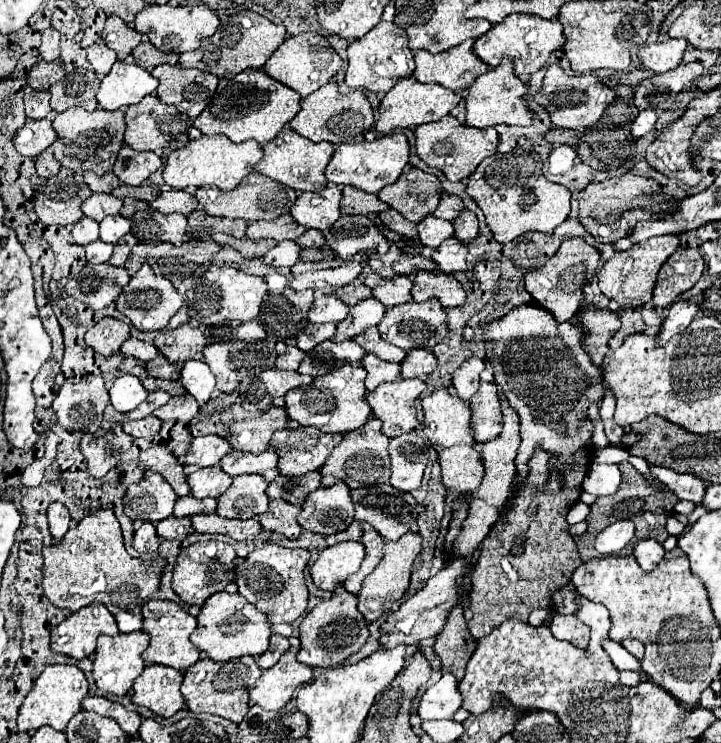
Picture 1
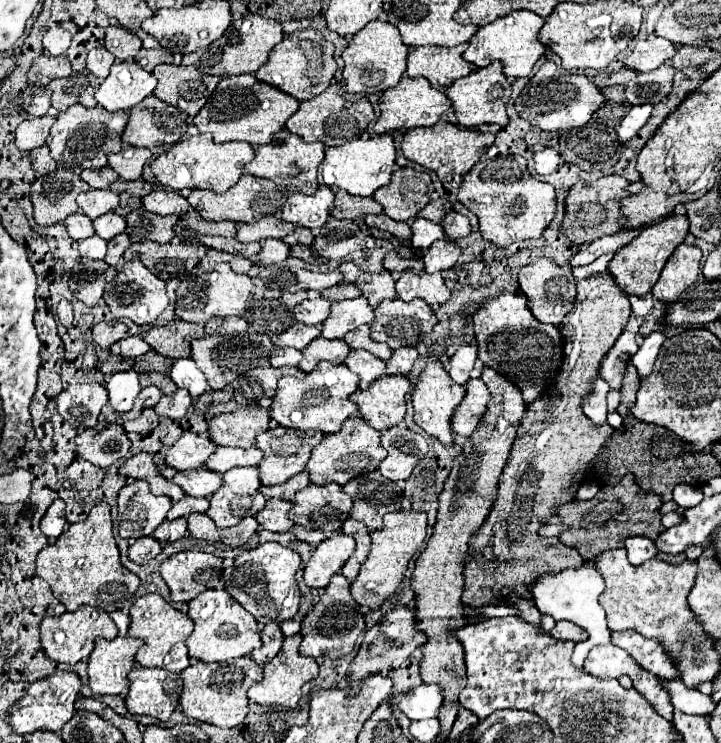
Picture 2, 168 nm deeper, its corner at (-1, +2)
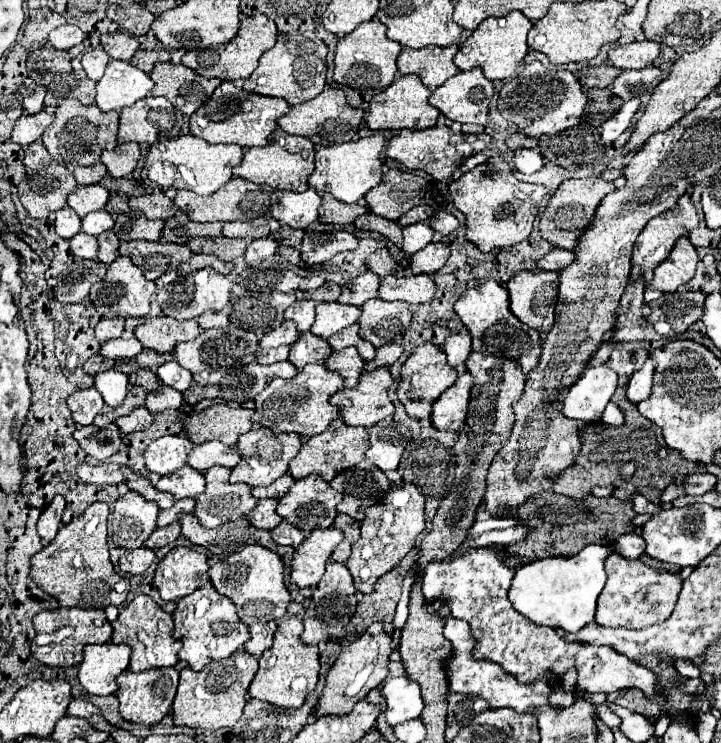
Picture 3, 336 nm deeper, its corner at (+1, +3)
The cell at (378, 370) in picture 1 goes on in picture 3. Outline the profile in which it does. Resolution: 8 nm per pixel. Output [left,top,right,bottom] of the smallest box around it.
[326,346,366,388]

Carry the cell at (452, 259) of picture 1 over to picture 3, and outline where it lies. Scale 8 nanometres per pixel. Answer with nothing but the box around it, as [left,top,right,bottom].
[412,242,450,274]

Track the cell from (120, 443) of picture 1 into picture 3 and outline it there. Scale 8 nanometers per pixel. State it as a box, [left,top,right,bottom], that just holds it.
[74,424,122,462]

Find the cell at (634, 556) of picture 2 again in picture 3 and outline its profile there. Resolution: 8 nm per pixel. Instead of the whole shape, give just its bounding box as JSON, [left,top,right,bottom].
[614,532,646,560]

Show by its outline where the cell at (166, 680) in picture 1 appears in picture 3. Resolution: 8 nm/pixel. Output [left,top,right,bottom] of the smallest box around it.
[118,668,178,724]

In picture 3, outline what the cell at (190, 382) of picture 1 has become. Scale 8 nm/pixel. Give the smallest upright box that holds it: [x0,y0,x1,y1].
[156,360,194,392]

